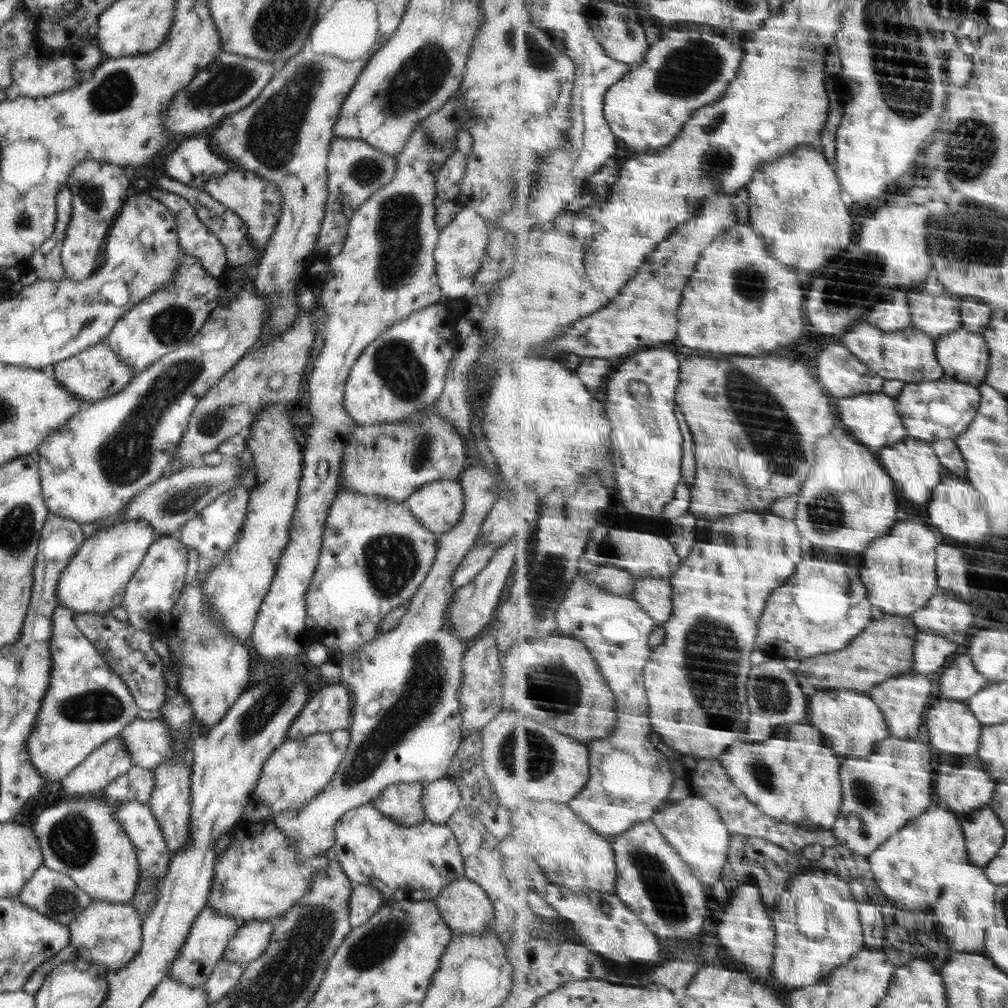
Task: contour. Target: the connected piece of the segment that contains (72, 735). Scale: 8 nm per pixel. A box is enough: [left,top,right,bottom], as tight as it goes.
[27,605,140,784]

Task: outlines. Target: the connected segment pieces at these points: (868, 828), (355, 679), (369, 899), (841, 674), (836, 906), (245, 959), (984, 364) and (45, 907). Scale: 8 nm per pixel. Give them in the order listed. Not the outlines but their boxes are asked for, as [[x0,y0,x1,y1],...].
[[832,738,934,857],[272,463,499,860],[349,884,385,928],[794,616,918,695],[774,867,865,989],[223,921,273,966],[938,328,992,388],[16,864,94,924]]

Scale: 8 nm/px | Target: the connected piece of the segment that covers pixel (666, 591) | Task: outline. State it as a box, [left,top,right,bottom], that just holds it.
[632,578,674,624]

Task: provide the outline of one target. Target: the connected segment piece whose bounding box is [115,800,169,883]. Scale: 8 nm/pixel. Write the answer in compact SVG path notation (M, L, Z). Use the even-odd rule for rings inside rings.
M137 800L117 801L115 817L134 845L140 876L160 883L169 865L168 845L150 807Z

